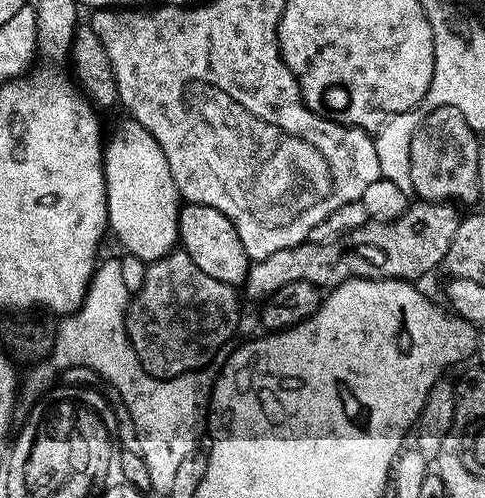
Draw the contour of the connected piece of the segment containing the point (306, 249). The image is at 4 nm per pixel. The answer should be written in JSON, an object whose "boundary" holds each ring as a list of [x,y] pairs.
{"boundary":[[[424,200],[416,204],[406,207],[394,221],[370,219],[334,240],[307,240],[295,247],[283,247],[283,251],[275,251],[275,255],[267,255],[267,259],[252,262],[245,276],[243,293],[261,303],[287,283],[311,283],[328,291],[352,277],[391,277],[394,281],[412,282],[417,279],[413,277],[421,277],[444,262],[459,220],[456,204]]]}

